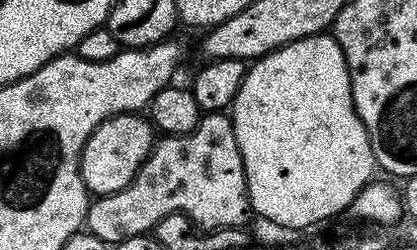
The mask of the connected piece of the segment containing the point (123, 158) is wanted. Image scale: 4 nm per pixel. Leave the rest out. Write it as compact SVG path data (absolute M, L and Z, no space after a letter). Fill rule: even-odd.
M123 113L107 117L86 139L80 153L80 174L89 194L105 197L127 187L138 175L142 163L152 154L154 126L140 113Z

